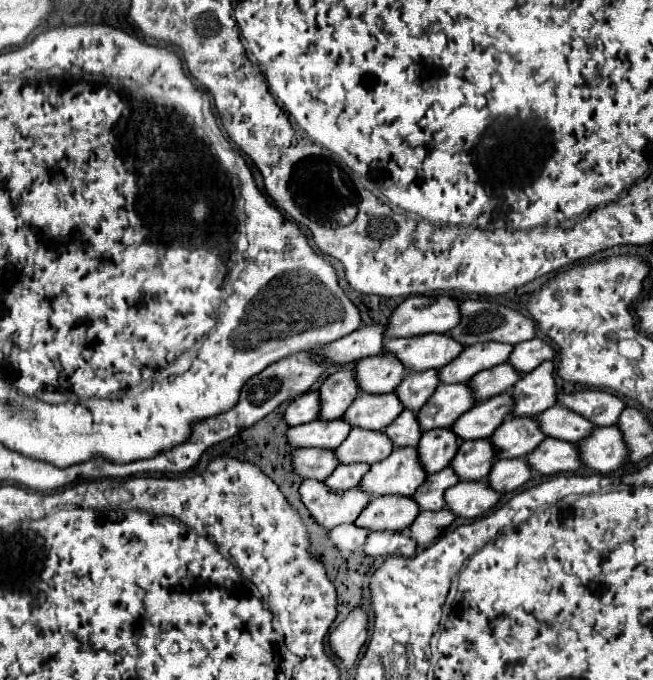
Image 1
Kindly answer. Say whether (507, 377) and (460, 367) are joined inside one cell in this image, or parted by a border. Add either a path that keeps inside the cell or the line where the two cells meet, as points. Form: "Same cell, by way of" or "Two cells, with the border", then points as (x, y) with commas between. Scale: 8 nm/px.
Two cells, with the border (470, 381), (471, 378), (475, 376), (475, 374), (478, 374), (483, 370), (488, 370), (489, 368), (494, 368), (499, 364), (507, 363)

